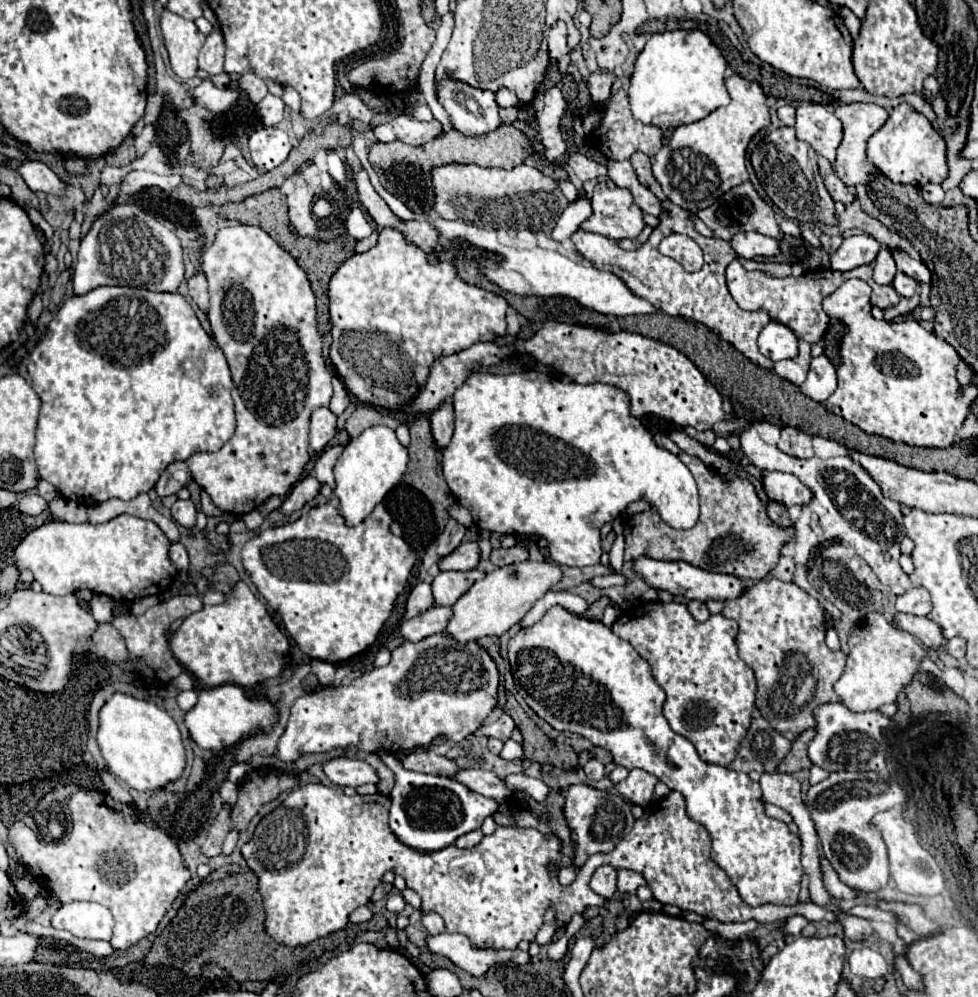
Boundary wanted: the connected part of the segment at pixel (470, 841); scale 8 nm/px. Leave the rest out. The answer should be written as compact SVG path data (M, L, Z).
M477 829L477 831L471 831L471 833L467 833L467 835L461 835L461 837L455 841L455 845L457 845L459 849L469 849L469 847L475 847L481 839L483 839L483 833L481 833L481 829Z

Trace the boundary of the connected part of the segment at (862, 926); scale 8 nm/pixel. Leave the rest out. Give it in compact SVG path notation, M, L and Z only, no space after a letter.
M841 915L839 917L839 923L843 925L843 931L845 931L845 937L853 939L853 941L859 941L867 935L873 933L871 925L867 919L859 919L859 917L849 917L849 915Z

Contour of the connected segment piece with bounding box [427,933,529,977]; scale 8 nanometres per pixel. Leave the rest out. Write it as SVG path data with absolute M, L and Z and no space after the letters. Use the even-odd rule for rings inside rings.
M441 933L435 937L427 939L427 949L431 949L433 953L445 955L449 957L457 967L461 967L463 971L481 977L485 975L485 971L489 971L489 967L493 967L493 963L517 963L523 965L529 961L529 953L513 949L497 949L497 947L473 947L469 943L469 939L465 935L451 935L451 933Z

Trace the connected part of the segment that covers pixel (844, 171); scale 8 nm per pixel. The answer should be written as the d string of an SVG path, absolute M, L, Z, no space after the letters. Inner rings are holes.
M849 103L849 105L839 105L835 109L835 117L843 123L843 141L837 149L837 161L833 165L837 177L845 183L845 185L851 185L851 187L857 187L857 185L869 185L875 181L875 177L883 177L883 173L873 165L869 163L867 155L865 155L865 147L867 147L867 141L869 137L881 129L887 121L887 111L879 105L869 105L869 103Z

